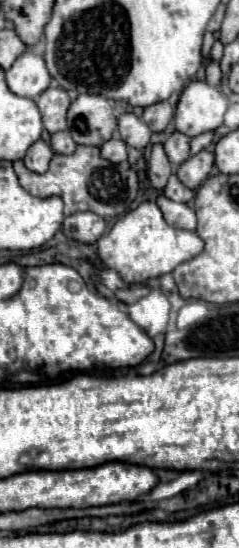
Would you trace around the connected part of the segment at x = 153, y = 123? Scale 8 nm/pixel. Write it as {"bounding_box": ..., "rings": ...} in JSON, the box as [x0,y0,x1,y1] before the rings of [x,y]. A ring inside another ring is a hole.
{"bounding_box":[143,102,173,132],"rings":[[[165,102],[149,106],[143,112],[143,122],[147,122],[147,126],[153,132],[163,132],[167,128],[167,124],[171,122],[171,118],[173,118],[173,108],[167,106]]]}

